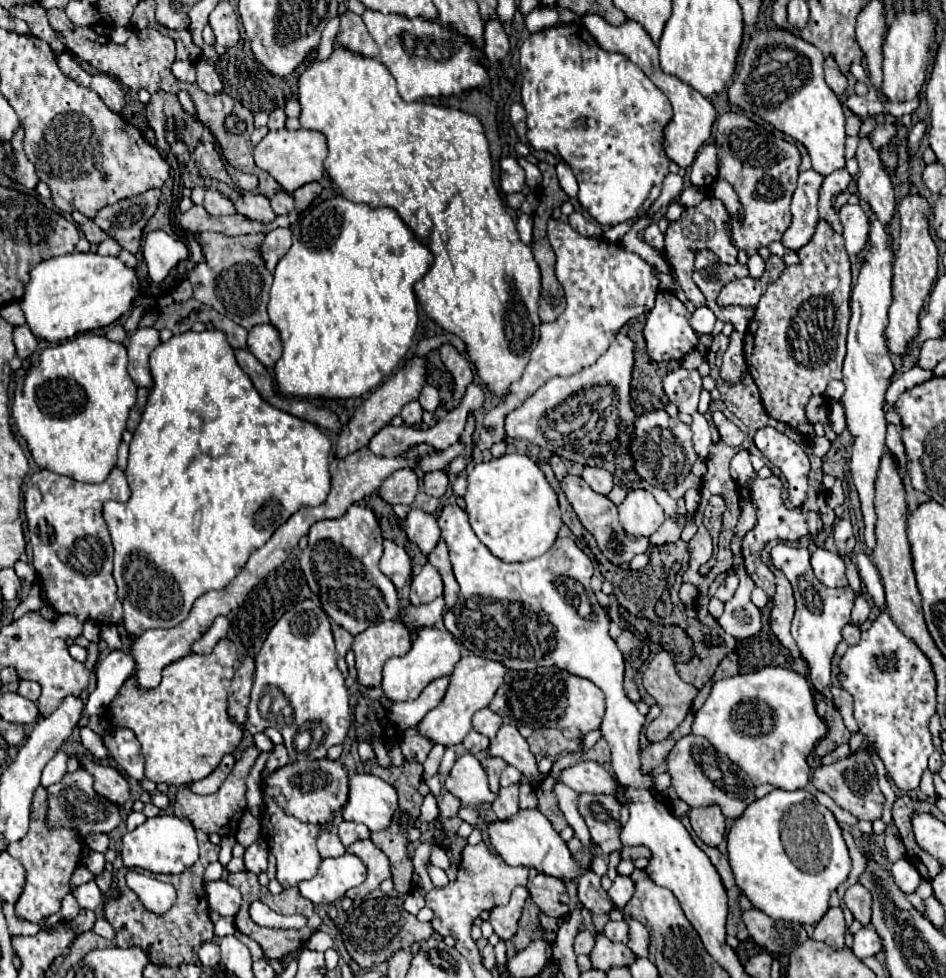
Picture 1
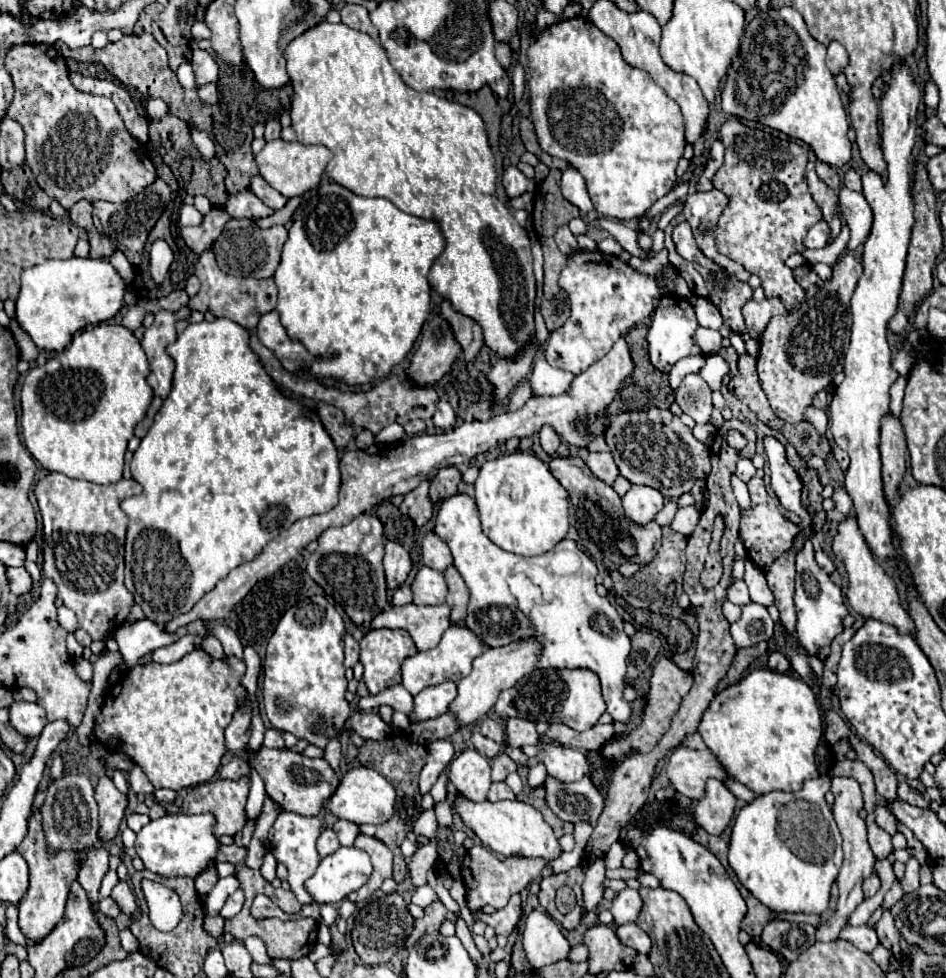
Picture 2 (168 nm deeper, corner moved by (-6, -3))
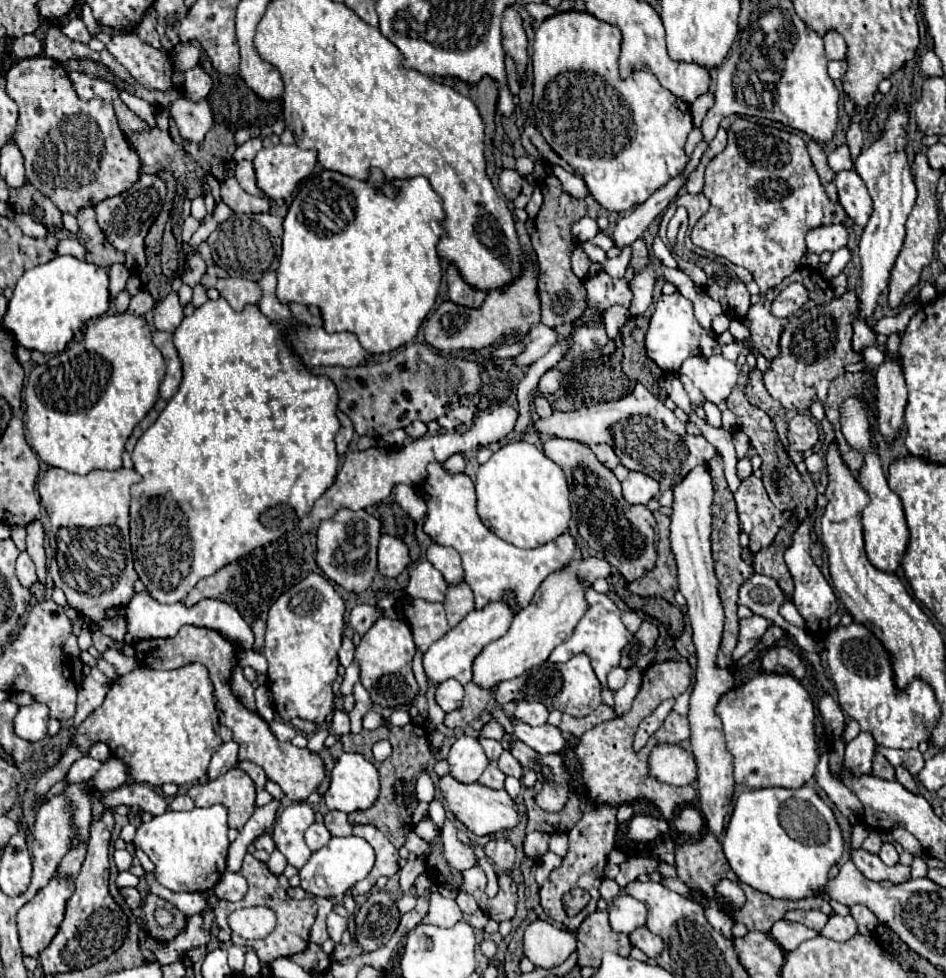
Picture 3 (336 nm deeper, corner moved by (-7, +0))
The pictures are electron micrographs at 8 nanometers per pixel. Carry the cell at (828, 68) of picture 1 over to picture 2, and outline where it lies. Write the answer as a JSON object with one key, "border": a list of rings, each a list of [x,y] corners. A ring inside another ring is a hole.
{"border":[[[832,41],[828,45],[826,65],[832,71],[832,75],[838,75],[838,73],[842,73],[846,69],[846,65],[848,65],[848,53],[846,53],[846,49],[838,41]]]}

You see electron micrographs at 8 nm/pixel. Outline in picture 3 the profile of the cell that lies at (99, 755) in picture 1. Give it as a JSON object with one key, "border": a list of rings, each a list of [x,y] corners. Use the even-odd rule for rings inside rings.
{"border":[[[145,874],[145,880],[151,886],[151,892],[165,898],[167,902],[171,902],[179,912],[183,912],[187,918],[193,914],[201,914],[207,908],[207,900],[203,898],[203,894],[199,892],[171,892],[167,888],[163,888],[153,876]]]}

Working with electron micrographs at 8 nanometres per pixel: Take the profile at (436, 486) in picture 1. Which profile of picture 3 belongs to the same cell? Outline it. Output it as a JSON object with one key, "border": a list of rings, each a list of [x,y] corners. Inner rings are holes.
{"border":[[[453,454],[453,456],[449,456],[447,462],[445,462],[445,470],[451,472],[451,474],[461,472],[463,468],[465,468],[465,458],[463,458],[461,454]]]}

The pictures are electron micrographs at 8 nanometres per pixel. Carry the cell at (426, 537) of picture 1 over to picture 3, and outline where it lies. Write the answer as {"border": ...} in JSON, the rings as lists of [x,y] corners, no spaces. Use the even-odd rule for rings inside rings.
{"border":[[[431,544],[427,550],[427,560],[443,574],[447,584],[461,584],[463,582],[463,566],[461,566],[461,556],[447,546]]]}

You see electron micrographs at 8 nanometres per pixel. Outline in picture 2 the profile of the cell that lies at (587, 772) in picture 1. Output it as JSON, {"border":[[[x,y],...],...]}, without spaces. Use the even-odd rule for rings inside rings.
{"border":[[[542,737],[542,745],[538,743],[538,747],[542,751],[542,759],[548,769],[548,775],[556,777],[558,781],[564,783],[580,781],[580,777],[586,777],[592,771],[586,755],[578,749],[562,747],[554,741],[548,741],[546,737]]]}

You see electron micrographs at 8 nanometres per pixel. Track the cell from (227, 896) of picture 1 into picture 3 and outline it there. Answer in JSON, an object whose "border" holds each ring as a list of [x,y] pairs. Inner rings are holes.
{"border":[[[225,872],[217,886],[213,888],[217,898],[229,900],[229,902],[239,902],[247,894],[247,882],[239,872]]]}

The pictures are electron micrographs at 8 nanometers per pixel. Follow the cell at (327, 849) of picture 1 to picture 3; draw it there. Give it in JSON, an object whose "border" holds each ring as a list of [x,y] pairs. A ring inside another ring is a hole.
{"border":[[[313,822],[309,826],[309,830],[305,830],[305,842],[307,842],[307,846],[311,850],[323,848],[329,842],[329,838],[331,838],[331,834],[329,834],[329,830],[321,822]]]}

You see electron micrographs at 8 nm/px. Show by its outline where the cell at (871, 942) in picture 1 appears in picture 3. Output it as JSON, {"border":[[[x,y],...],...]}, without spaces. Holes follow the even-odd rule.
{"border":[[[831,914],[829,922],[823,926],[823,930],[819,934],[827,936],[831,940],[837,940],[837,942],[845,942],[857,934],[857,922],[853,920],[853,916]]]}

